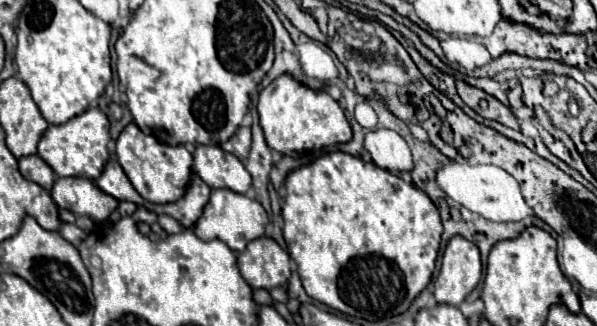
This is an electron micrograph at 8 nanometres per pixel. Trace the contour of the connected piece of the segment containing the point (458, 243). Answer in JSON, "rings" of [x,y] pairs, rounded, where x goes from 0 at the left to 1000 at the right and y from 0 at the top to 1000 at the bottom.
{"rings":[[[757,724],[740,773],[740,816],[727,859],[734,933],[771,939],[807,853],[804,767],[774,724]]]}

